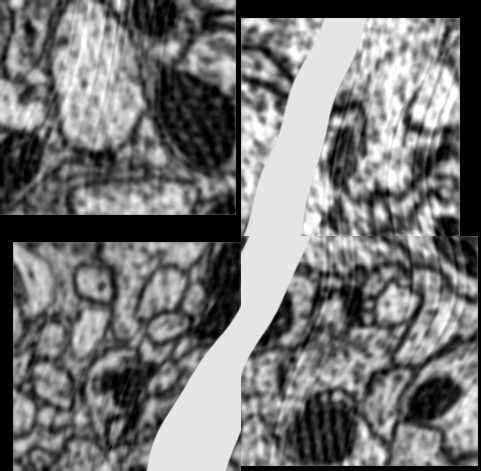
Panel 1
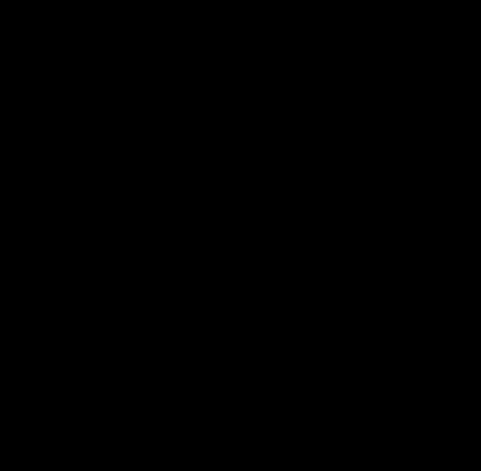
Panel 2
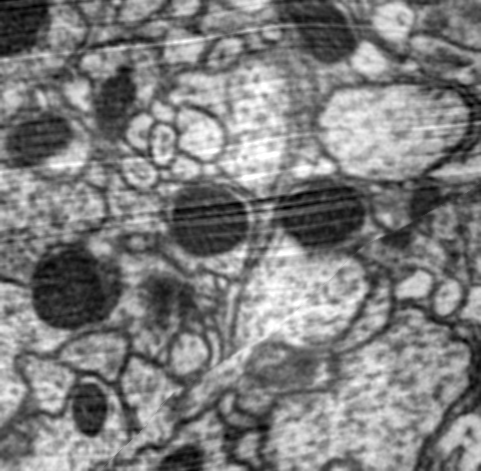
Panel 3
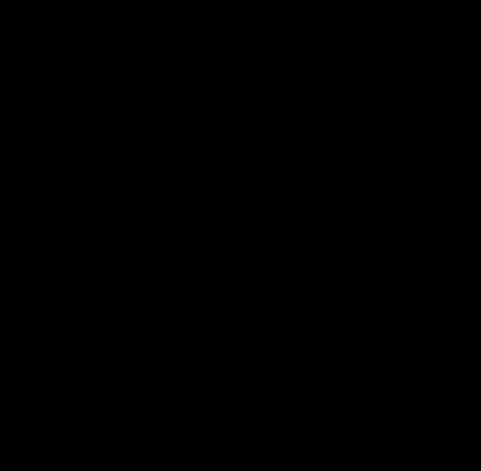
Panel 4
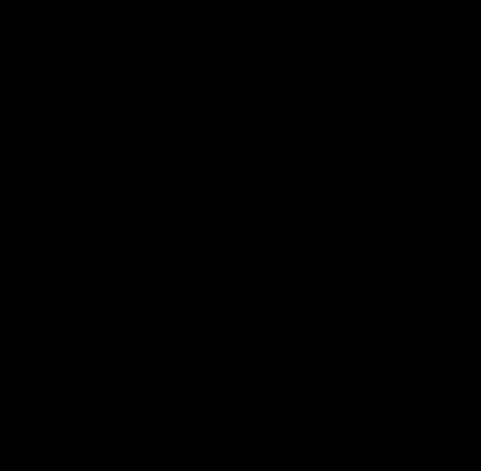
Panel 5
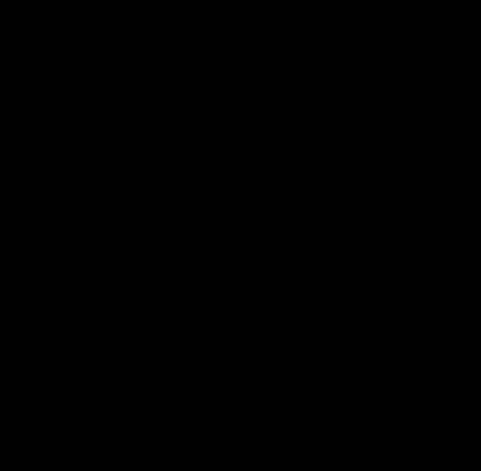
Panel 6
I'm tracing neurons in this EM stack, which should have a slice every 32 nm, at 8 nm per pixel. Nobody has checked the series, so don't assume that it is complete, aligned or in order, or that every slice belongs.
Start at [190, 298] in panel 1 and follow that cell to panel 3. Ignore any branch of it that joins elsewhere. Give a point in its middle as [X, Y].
[183, 168]

